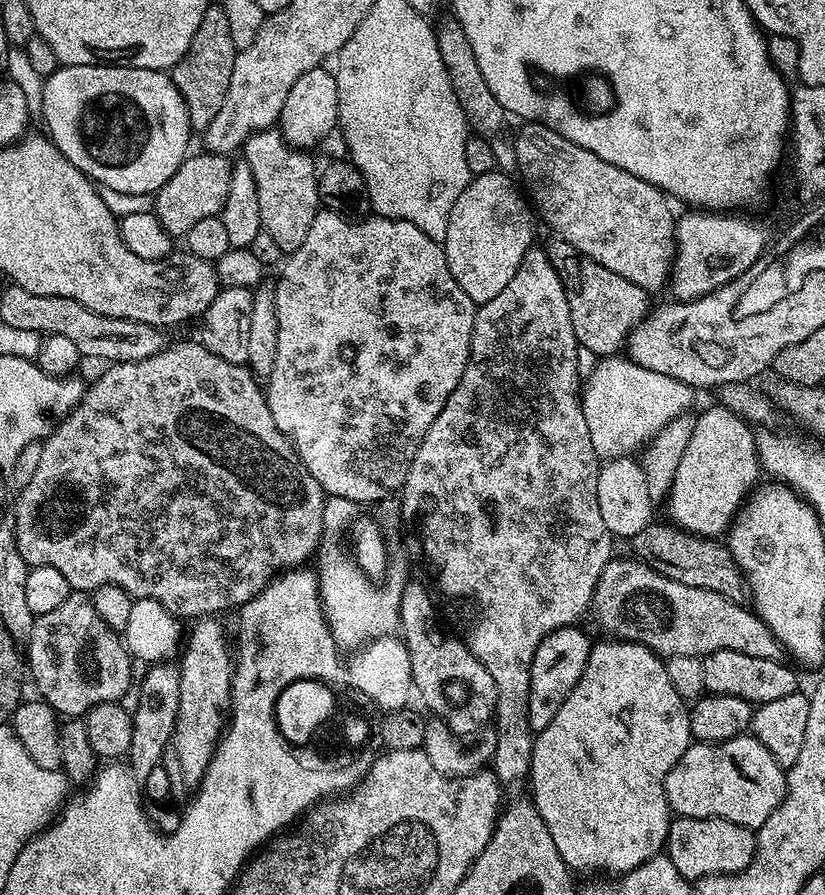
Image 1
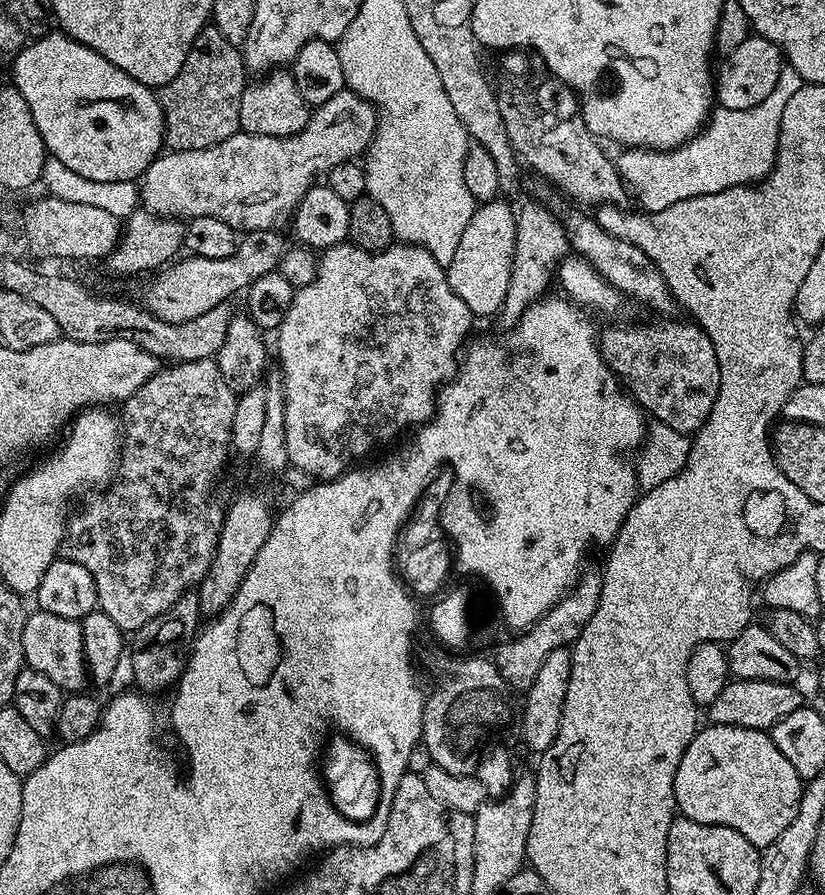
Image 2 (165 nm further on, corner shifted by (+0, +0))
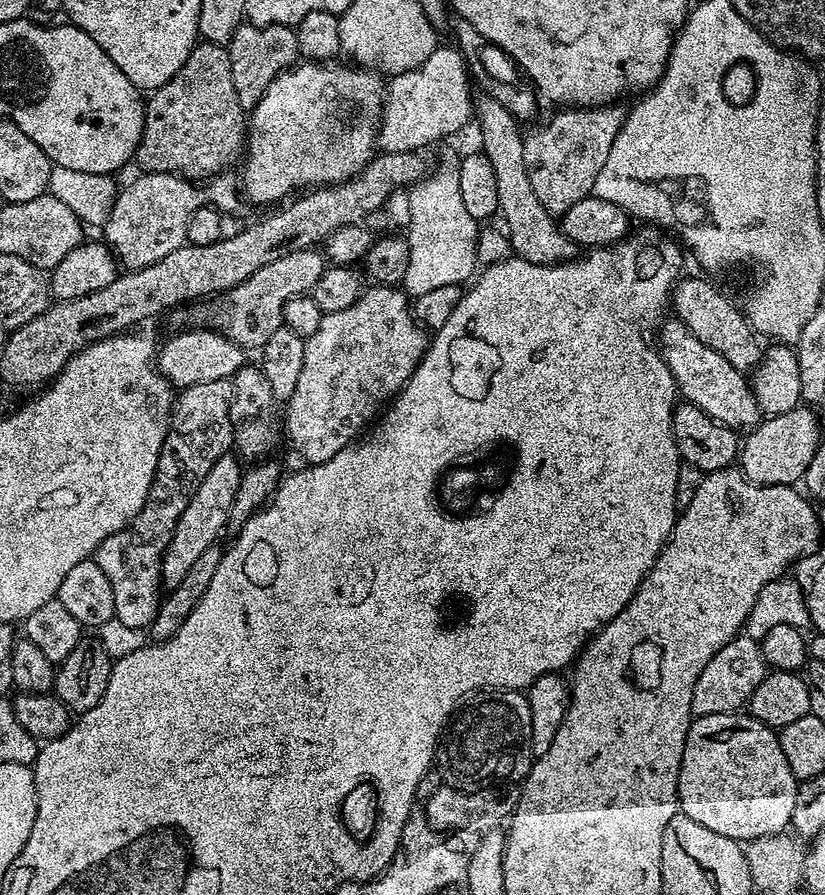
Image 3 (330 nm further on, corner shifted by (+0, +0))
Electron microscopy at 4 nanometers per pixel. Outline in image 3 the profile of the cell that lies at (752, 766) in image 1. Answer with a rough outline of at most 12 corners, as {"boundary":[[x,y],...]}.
{"boundary":[[739,711],[693,719],[679,811],[731,840],[791,825],[779,735]]}

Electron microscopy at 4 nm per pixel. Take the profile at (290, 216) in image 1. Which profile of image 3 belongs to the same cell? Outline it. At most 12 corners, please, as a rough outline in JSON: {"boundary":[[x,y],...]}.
{"boundary":[[245,22],[226,47],[245,110],[300,56],[295,27]]}

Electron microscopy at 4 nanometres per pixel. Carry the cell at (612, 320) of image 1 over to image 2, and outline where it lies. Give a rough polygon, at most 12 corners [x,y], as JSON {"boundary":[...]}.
{"boundary":[[677,318],[599,333],[643,411],[685,434],[718,398],[714,342]]}

